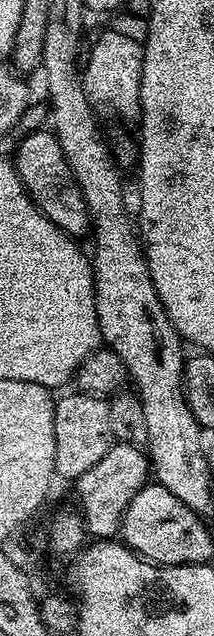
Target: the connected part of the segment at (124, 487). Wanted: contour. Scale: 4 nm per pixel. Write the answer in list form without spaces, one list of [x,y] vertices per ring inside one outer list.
[[[125,443],[111,444],[110,450],[84,475],[76,478],[78,485],[78,505],[86,532],[94,539],[110,539],[119,532],[122,516],[132,503],[134,496],[148,484],[152,477],[149,456],[139,446]]]

